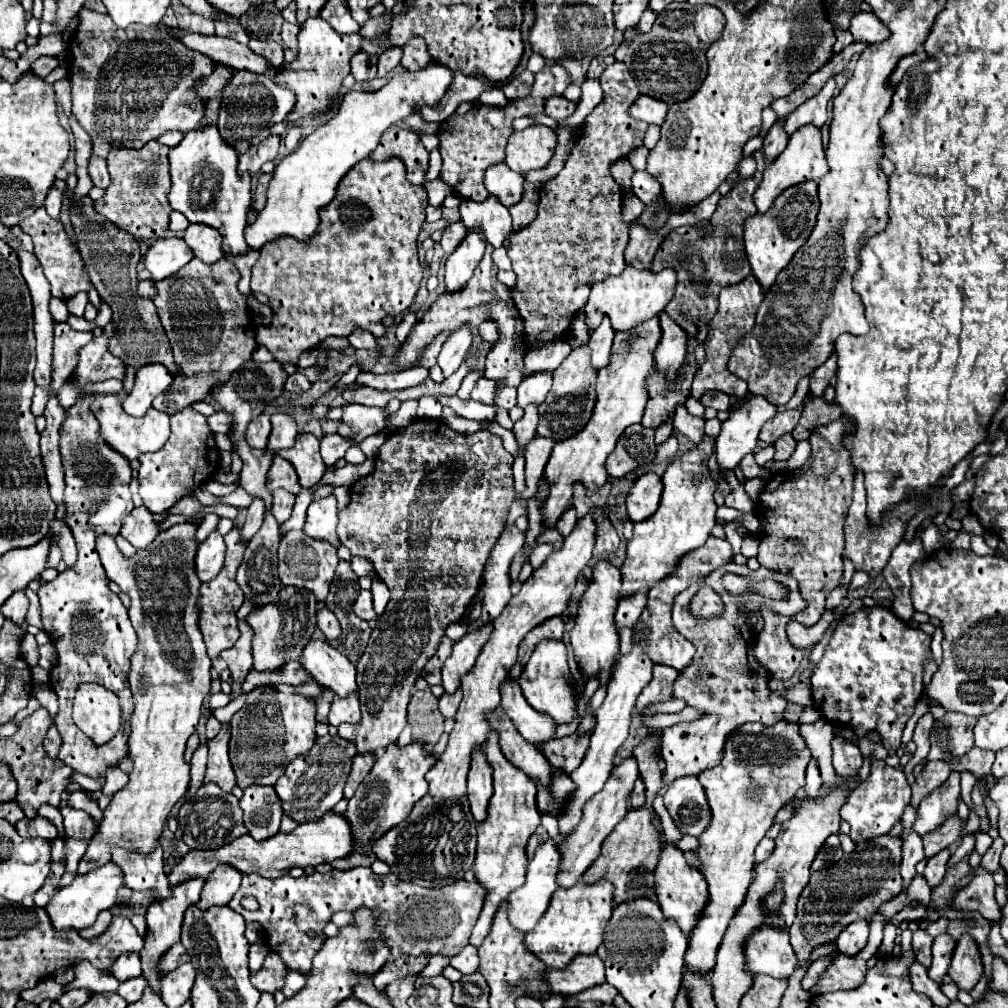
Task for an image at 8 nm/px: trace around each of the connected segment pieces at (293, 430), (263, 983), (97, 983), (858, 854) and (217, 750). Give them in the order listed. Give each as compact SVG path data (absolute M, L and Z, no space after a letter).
M273 414L271 416L271 424L273 424L273 430L271 430L271 436L269 436L269 442L267 442L267 450L271 454L277 454L281 450L287 450L295 444L295 438L297 438L297 424L291 416L287 414Z
M267 954L263 968L259 972L251 974L251 984L255 988L259 988L261 992L277 992L283 990L285 986L285 976L287 976L287 966L285 962L275 956L275 954Z
M81 962L75 966L75 980L66 986L64 992L75 988L87 988L91 992L115 992L119 982L113 974L93 968L89 962Z
M889 834L873 838L871 842L861 842L855 852L845 854L835 866L811 874L807 888L803 890L797 904L797 918L789 928L791 946L799 958L799 966L807 962L813 946L835 940L841 930L851 922L865 918L869 920L881 904L889 902L901 892L901 842Z
M225 724L225 728L221 728L221 732L209 740L209 764L207 764L207 774L205 774L205 782L215 782L221 790L231 792L235 788L235 774L227 756L229 750L229 724Z

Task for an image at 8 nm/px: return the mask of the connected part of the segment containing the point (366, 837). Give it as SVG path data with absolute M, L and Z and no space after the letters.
M413 742L405 748L399 748L397 744L387 746L387 750L377 756L369 776L365 778L363 784L359 784L355 796L349 800L345 818L347 822L351 822L351 832L355 834L355 854L349 854L343 860L337 860L331 864L331 868L337 870L349 870L355 866L371 866L377 858L373 854L373 844L377 838L381 838L385 832L389 832L391 828L395 828L397 824L401 824L413 804L417 800L421 800L427 794L427 780L425 774L429 772L429 768L435 764L433 756L423 756L423 744L421 742Z

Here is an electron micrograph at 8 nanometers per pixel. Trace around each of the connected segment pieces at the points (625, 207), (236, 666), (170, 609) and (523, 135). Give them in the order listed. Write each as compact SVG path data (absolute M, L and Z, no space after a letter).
M631 196L631 198L624 198L622 202L621 216L625 222L633 222L641 212L643 212L645 204L639 202L639 198Z
M239 622L239 630L241 630L241 638L235 642L233 648L225 650L221 654L223 660L227 660L229 670L233 674L233 682L231 682L231 698L241 694L241 684L245 682L253 658L251 658L251 638L253 638L253 630L247 622Z
M189 522L175 524L171 530L161 532L151 546L137 550L133 558L125 558L119 552L115 538L109 534L103 534L96 540L107 578L131 598L129 618L139 636L139 646L131 658L129 674L135 712L131 716L127 756L133 762L133 770L129 772L127 786L123 786L105 808L99 826L100 833L113 833L114 840L101 835L102 840L99 840L97 836L81 858L77 874L87 874L103 866L103 862L111 862L109 847L112 845L137 850L139 854L153 852L171 808L189 788L189 764L183 760L185 744L195 732L201 718L203 698L209 694L211 684L211 660L207 658L205 642L197 626L197 598L201 582L195 574L195 530L197 528Z
M537 124L521 132L513 132L505 148L505 164L525 176L529 170L545 168L555 152L555 146L557 134L547 126Z

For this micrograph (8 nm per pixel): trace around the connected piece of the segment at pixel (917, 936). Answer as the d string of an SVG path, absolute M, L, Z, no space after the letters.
M915 930L911 942L913 942L915 958L917 958L925 968L929 968L929 966L931 966L931 944L933 944L933 936L929 936L925 930Z

